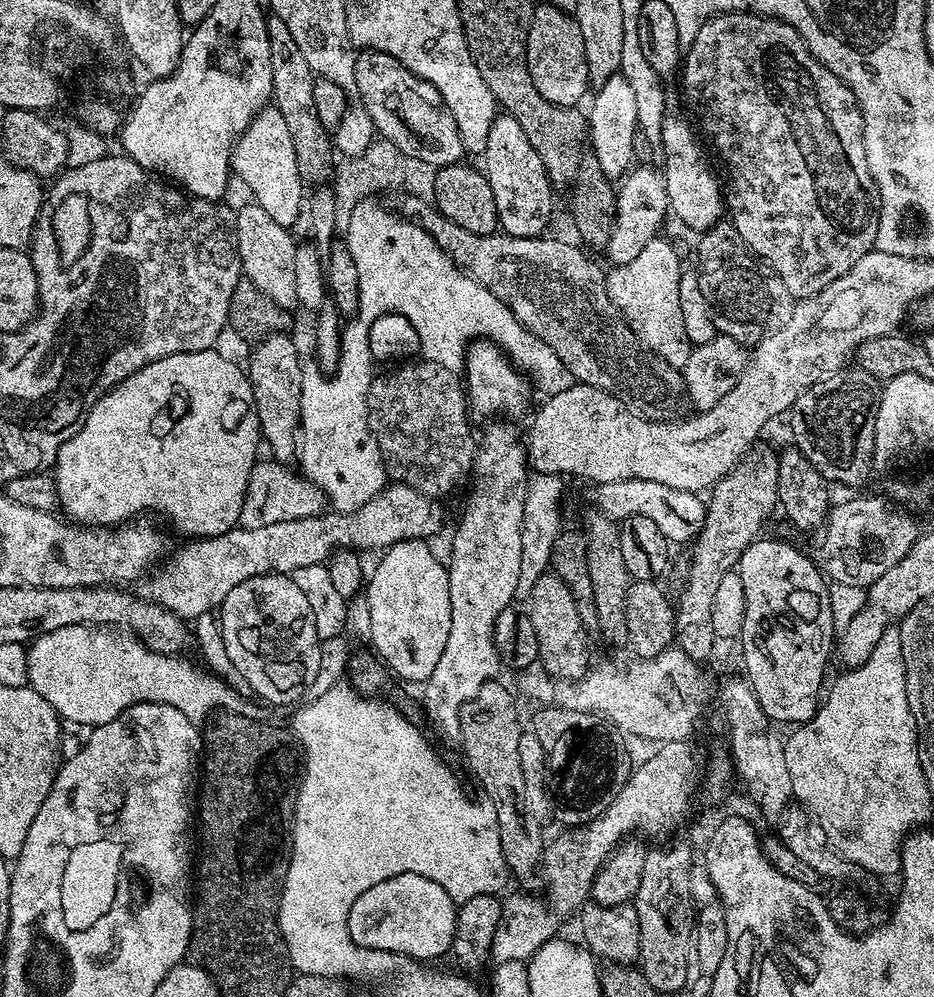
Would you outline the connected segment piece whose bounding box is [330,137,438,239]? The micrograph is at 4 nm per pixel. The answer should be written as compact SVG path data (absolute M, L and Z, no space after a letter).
M377 137L369 148L361 155L348 157L337 155L333 159L330 192L334 206L334 235L337 239L345 239L350 230L351 215L358 202L367 199L368 194L376 194L379 189L402 190L405 195L418 197L428 203L434 202L434 181L437 170L430 162L419 161L418 158L404 154L388 139Z

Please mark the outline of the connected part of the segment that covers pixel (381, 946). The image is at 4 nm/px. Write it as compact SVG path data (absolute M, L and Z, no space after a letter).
M407 872L398 874L394 878L386 878L378 882L378 886L370 886L366 894L358 894L354 906L350 906L348 915L350 938L359 948L394 952L397 956L412 962L428 962L424 960L436 960L444 955L447 957L452 951L456 925L455 907L451 904L453 898L454 896L448 892L447 888L438 886L438 882L417 872Z

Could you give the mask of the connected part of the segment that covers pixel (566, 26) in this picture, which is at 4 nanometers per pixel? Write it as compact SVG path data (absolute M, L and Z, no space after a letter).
M547 2L537 3L532 9L532 21L526 42L526 62L534 86L538 89L538 94L546 98L546 102L571 108L579 105L579 100L584 95L589 95L586 42L582 38L575 15L558 10Z

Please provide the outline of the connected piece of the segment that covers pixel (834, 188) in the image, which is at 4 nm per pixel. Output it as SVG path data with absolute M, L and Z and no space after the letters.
M718 12L714 16L709 16L708 21L698 30L698 34L694 34L694 42L687 45L686 51L682 56L682 73L683 72L684 96L688 99L689 106L700 115L700 124L704 127L705 134L712 139L712 144L716 147L716 152L720 155L720 160L724 163L725 170L728 171L728 180L726 176L726 212L730 217L730 223L736 227L736 233L740 235L742 242L751 250L753 256L767 264L778 278L782 278L782 282L786 282L786 290L790 290L792 297L803 298L805 296L818 294L818 290L830 286L830 282L834 282L834 278L838 278L844 274L846 270L850 270L850 266L854 266L854 262L858 262L858 258L862 258L862 254L866 254L875 249L876 235L878 234L878 218L880 217L880 195L878 194L876 183L870 174L868 163L866 162L864 115L860 113L860 107L854 98L854 94L850 90L850 86L846 86L842 83L825 64L818 62L818 58L814 58L812 49L806 46L806 42L800 37L798 30L794 30L794 26L790 26L784 20L775 20L773 16L759 16L756 12Z

